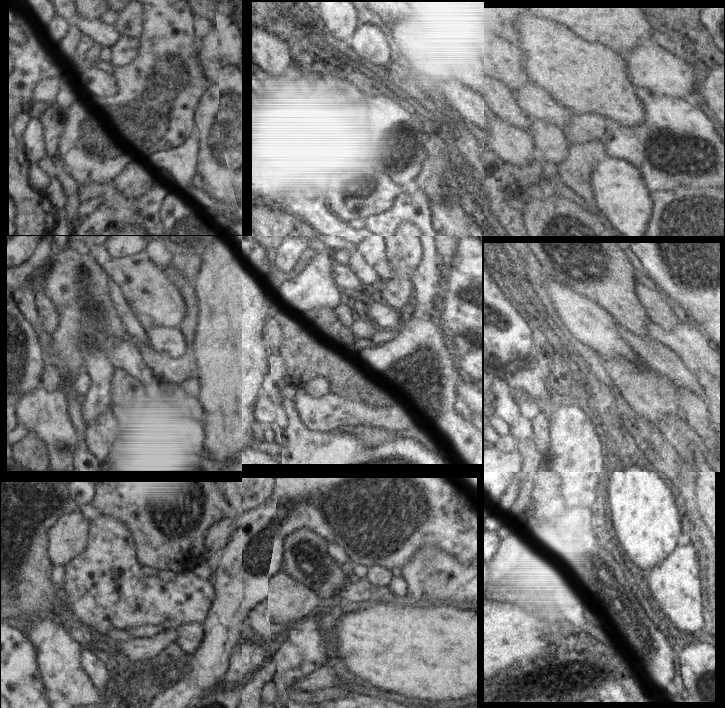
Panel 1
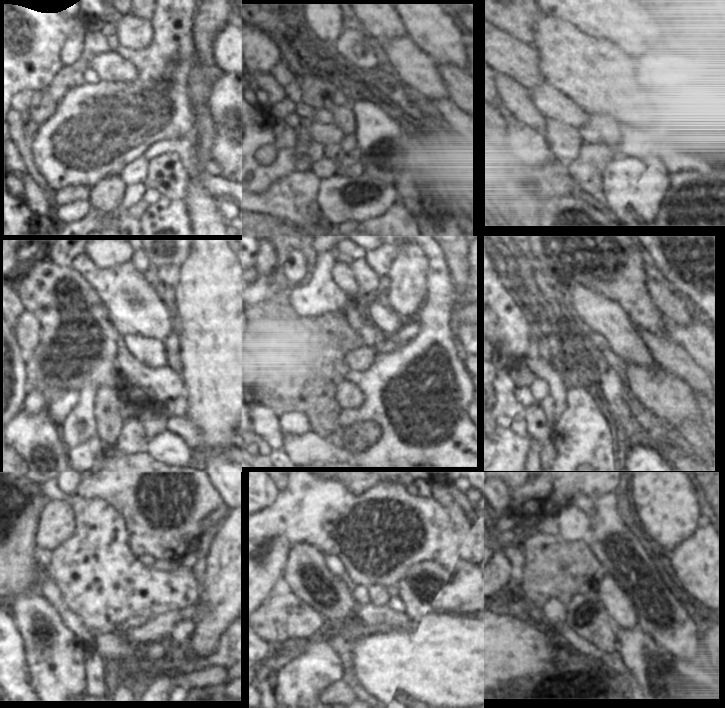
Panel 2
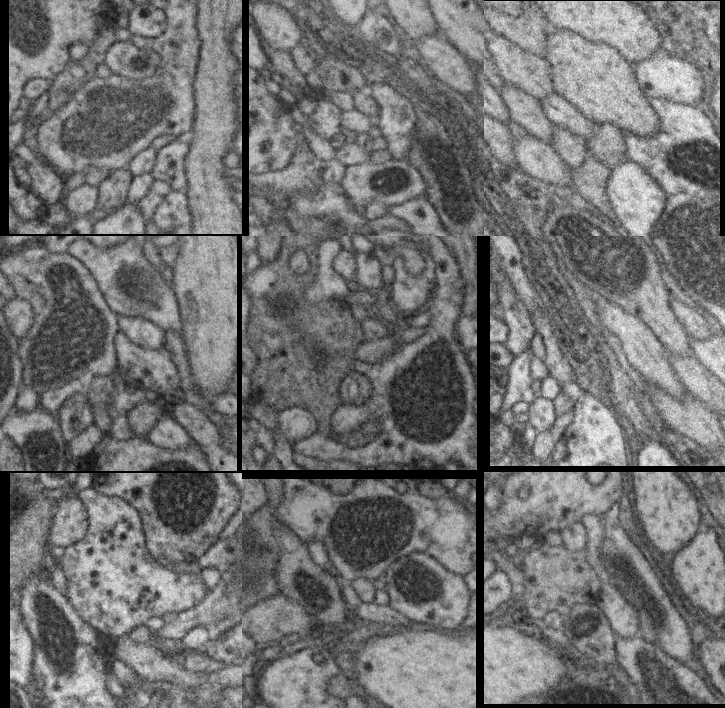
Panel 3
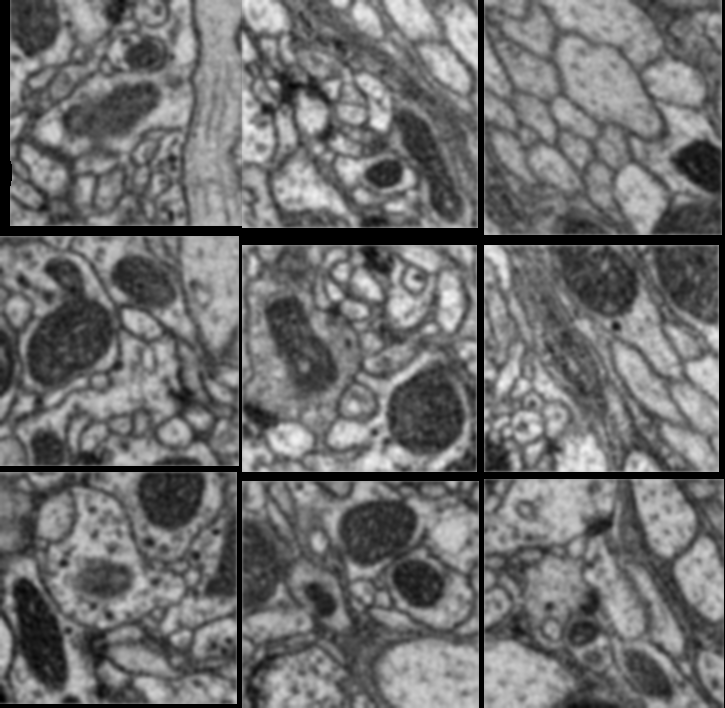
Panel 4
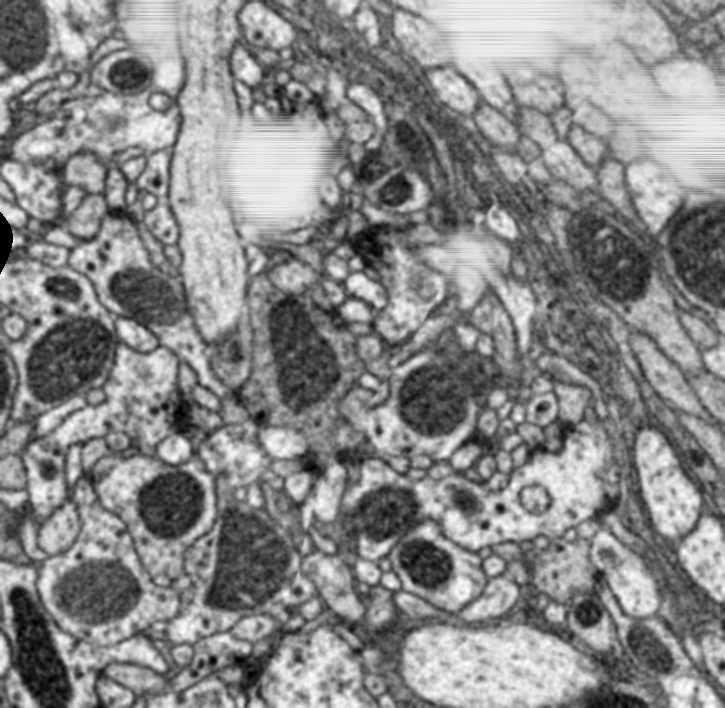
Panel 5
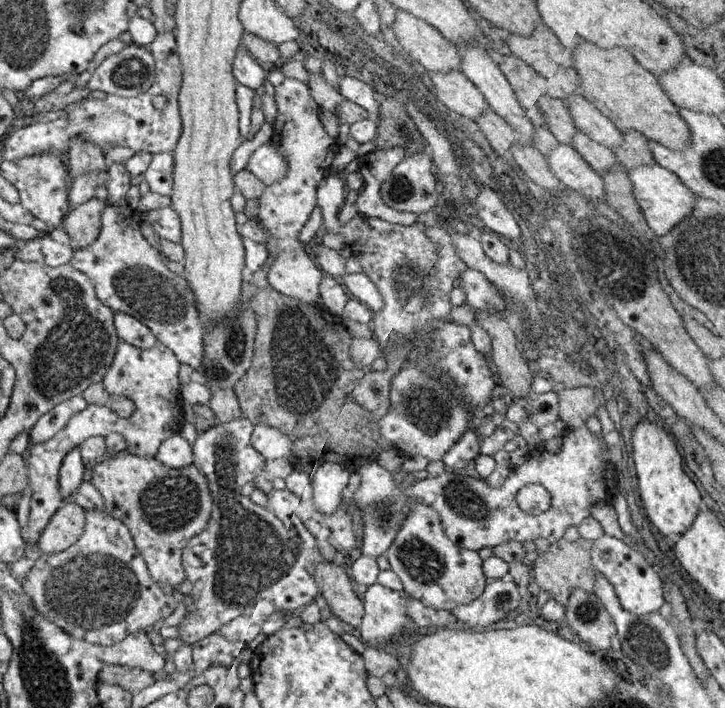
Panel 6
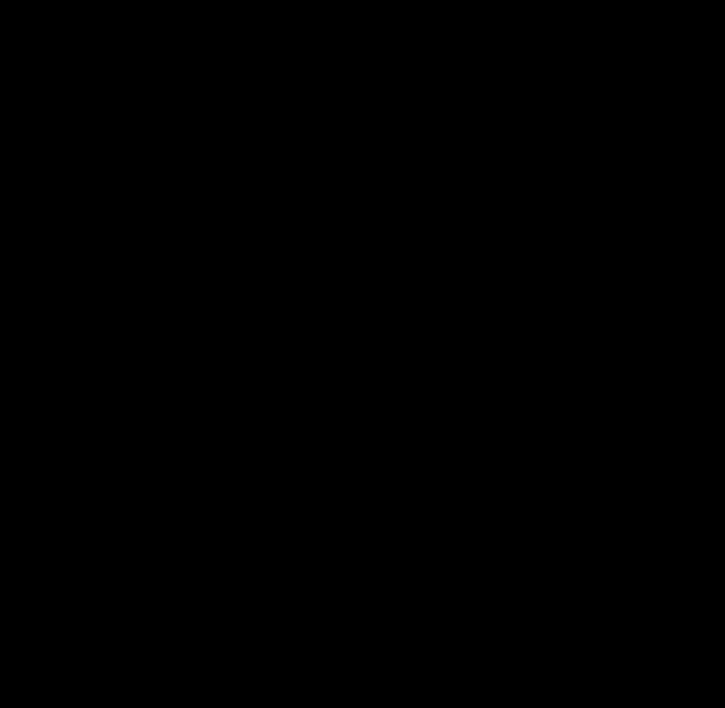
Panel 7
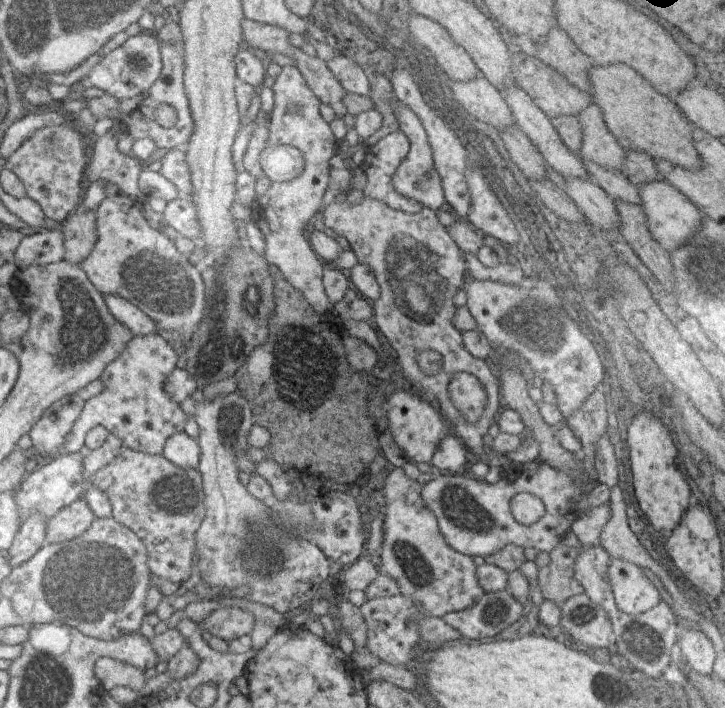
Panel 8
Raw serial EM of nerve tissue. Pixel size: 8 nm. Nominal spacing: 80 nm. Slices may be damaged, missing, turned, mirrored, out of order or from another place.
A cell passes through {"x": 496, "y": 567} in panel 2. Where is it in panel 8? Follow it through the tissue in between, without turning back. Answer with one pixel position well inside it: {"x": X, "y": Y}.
{"x": 495, "y": 612}

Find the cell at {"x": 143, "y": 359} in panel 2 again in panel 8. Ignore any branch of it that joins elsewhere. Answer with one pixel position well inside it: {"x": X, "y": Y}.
{"x": 124, "y": 310}

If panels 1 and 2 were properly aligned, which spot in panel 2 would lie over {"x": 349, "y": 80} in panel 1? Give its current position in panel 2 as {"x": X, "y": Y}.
{"x": 336, "y": 89}

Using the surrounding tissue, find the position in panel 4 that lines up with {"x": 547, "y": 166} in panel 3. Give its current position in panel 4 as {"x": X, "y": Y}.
{"x": 549, "y": 164}

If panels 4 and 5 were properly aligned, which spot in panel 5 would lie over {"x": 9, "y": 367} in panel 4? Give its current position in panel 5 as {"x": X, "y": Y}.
{"x": 7, "y": 383}

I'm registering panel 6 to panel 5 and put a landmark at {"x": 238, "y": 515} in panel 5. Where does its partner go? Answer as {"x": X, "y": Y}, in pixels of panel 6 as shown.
{"x": 239, "y": 514}

